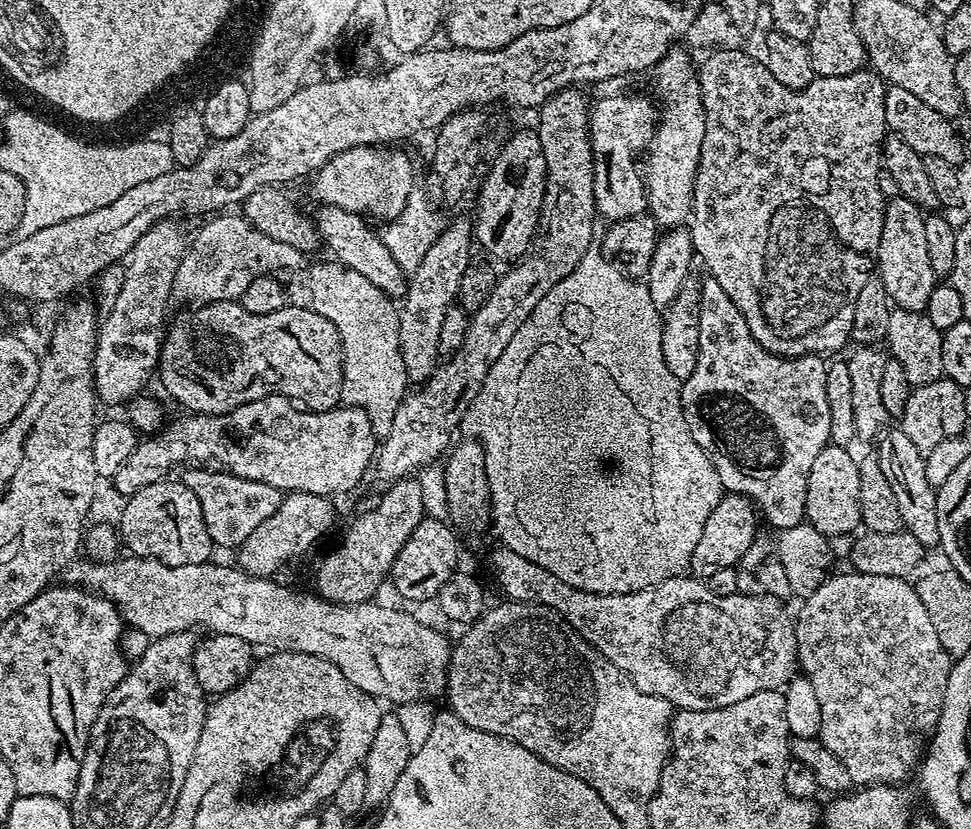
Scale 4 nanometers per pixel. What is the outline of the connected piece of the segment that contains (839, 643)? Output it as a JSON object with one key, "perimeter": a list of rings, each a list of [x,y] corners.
{"perimeter":[[[848,570],[841,576],[829,575],[812,593],[805,595],[800,613],[795,613],[796,626],[796,659],[803,675],[814,686],[814,694],[818,697],[818,706],[822,706],[822,726],[818,739],[846,766],[853,785],[871,786],[886,784],[889,786],[903,785],[908,775],[917,771],[918,765],[924,759],[924,753],[931,741],[936,723],[942,714],[942,702],[946,694],[946,682],[952,673],[953,657],[942,646],[934,624],[930,622],[928,608],[922,606],[922,598],[917,594],[915,587],[902,577],[878,577],[875,574],[864,574],[855,570]]]}

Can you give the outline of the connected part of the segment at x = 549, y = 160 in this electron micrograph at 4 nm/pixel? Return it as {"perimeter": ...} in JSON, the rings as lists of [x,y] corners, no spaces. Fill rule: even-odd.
{"perimeter":[[[579,87],[564,88],[556,92],[540,105],[538,115],[540,121],[534,125],[537,138],[542,142],[542,154],[546,158],[546,186],[544,187],[544,209],[540,212],[540,227],[538,235],[532,241],[532,247],[527,256],[513,263],[505,276],[501,275],[492,288],[490,298],[476,312],[471,313],[468,322],[468,333],[462,346],[447,357],[433,372],[429,380],[423,381],[420,388],[409,391],[404,400],[394,412],[394,422],[390,430],[379,441],[378,451],[374,457],[374,473],[380,480],[393,482],[411,477],[423,464],[436,460],[445,455],[453,447],[452,435],[464,423],[464,415],[474,402],[478,390],[482,390],[482,382],[486,382],[486,374],[490,374],[490,366],[502,358],[506,346],[510,346],[510,338],[518,334],[520,327],[532,319],[534,306],[562,282],[582,262],[582,258],[593,247],[592,231],[596,228],[598,213],[594,202],[594,158],[592,143],[588,141],[588,118],[590,115],[590,100],[583,96]]]}

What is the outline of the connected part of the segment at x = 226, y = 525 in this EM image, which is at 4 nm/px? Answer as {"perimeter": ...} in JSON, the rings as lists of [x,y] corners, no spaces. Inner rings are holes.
{"perimeter":[[[189,468],[183,473],[182,483],[198,497],[202,505],[202,518],[206,518],[206,530],[217,549],[239,549],[250,533],[261,522],[266,522],[274,510],[284,501],[285,493],[266,482],[254,482],[238,478],[231,472],[210,472],[206,468]]]}

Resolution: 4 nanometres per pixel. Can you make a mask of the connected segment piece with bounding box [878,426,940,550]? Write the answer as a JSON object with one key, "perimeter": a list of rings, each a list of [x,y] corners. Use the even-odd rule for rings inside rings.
{"perimeter":[[[899,426],[885,431],[879,444],[878,455],[882,462],[882,471],[885,472],[886,479],[889,480],[890,486],[894,490],[898,510],[902,514],[904,531],[912,534],[914,538],[918,538],[918,542],[922,542],[924,549],[935,549],[940,542],[938,506],[936,505],[936,489],[930,486],[930,482],[926,478],[925,453],[920,452],[918,446],[914,446],[913,440]]]}

